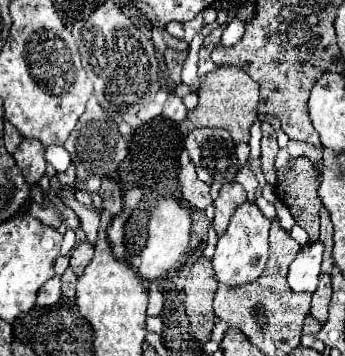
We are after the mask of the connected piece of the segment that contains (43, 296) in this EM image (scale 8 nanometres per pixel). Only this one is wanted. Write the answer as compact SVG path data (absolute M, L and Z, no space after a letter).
M53 276L47 280L37 296L37 306L51 306L61 298L61 276Z

